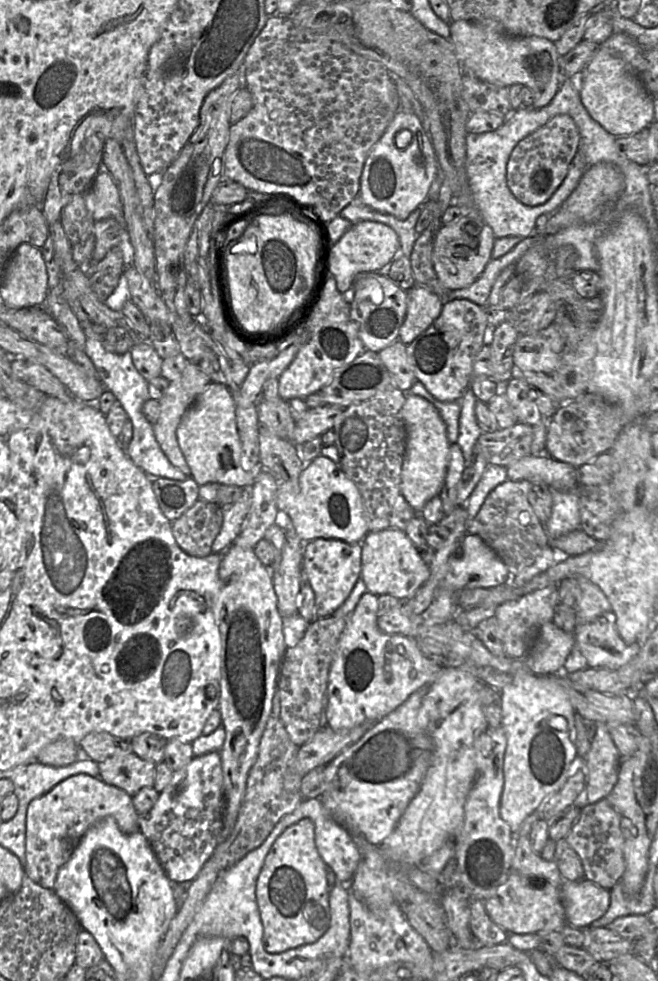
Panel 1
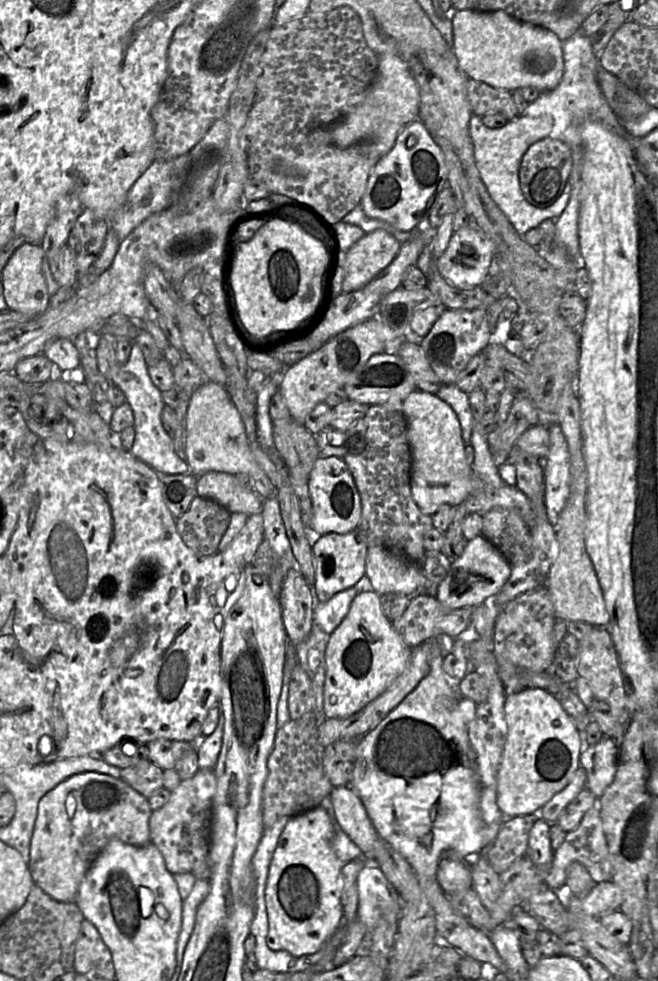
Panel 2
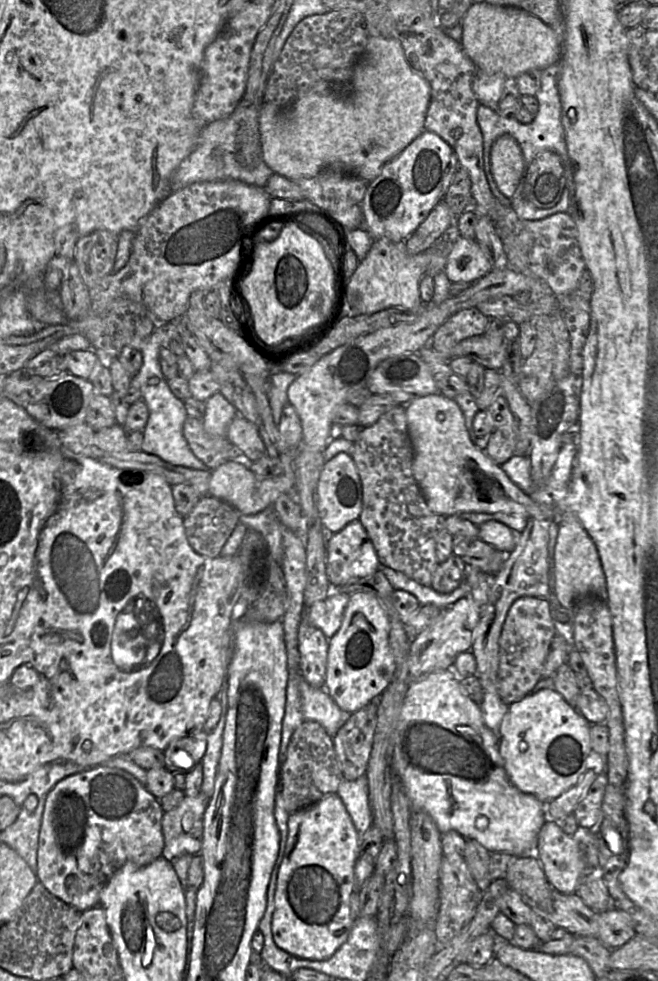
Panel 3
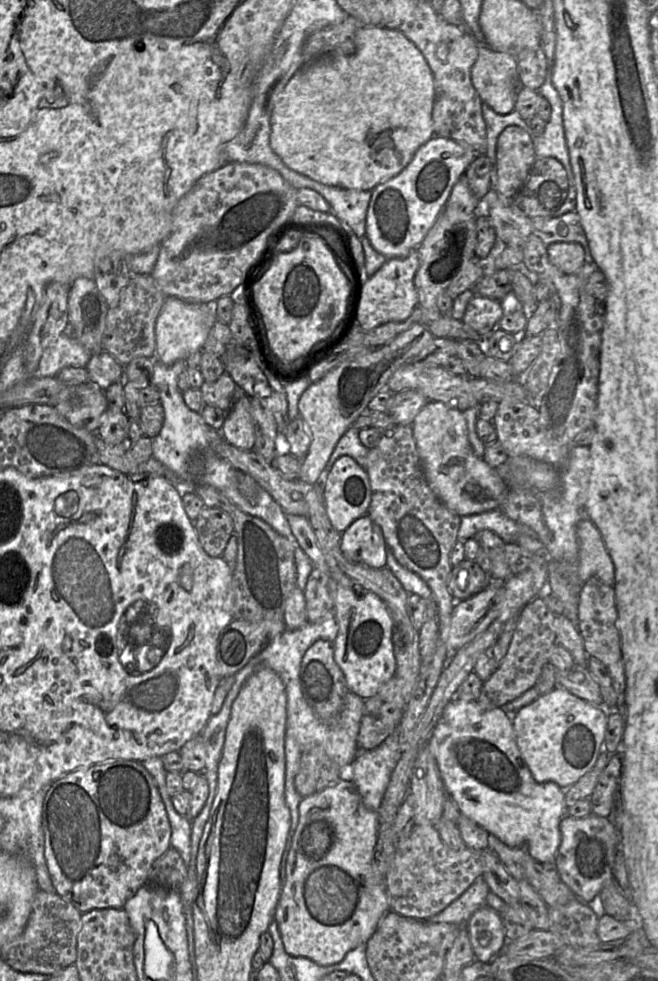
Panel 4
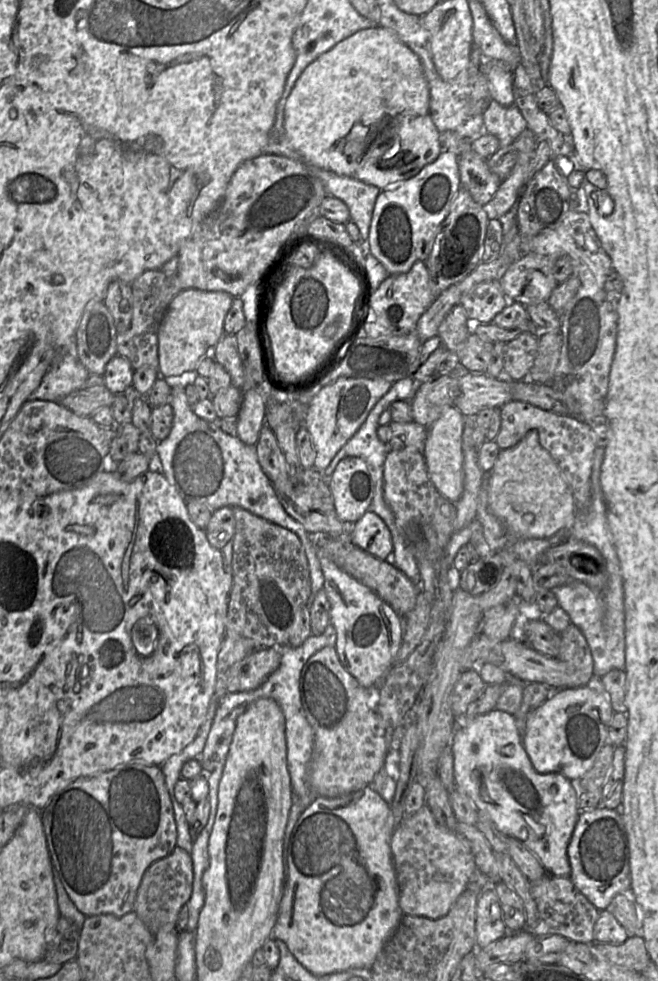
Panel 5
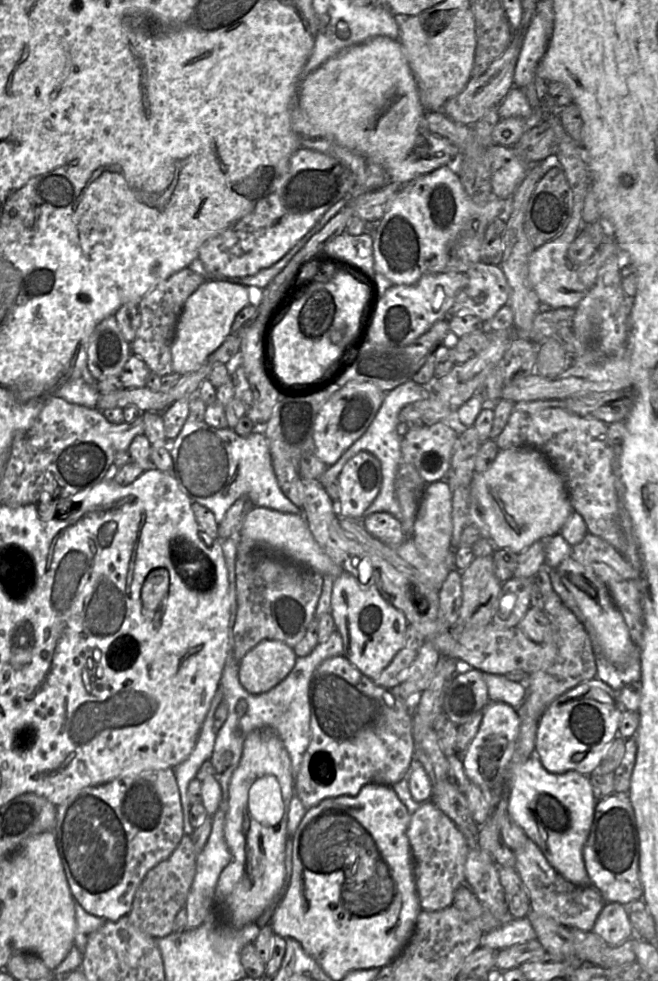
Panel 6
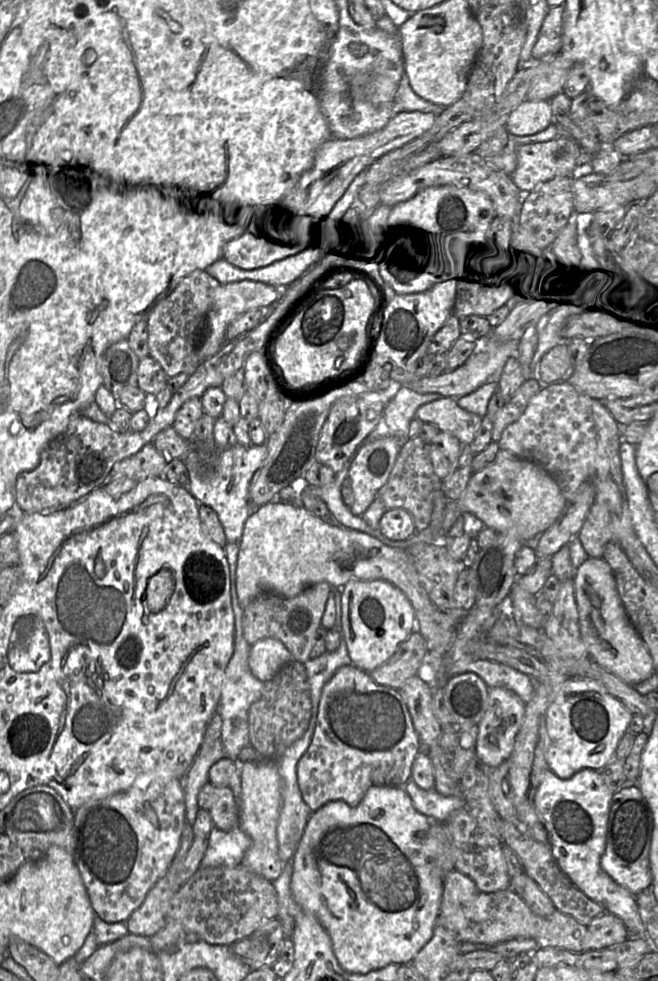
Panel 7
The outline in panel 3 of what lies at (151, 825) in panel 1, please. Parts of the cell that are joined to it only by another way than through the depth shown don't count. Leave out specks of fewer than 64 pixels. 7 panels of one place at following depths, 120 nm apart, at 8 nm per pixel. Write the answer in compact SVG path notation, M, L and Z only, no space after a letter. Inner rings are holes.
M202 792L186 796L173 810L164 812L162 832L164 848L161 857L172 861L184 855L198 855L202 847L204 813L209 798Z

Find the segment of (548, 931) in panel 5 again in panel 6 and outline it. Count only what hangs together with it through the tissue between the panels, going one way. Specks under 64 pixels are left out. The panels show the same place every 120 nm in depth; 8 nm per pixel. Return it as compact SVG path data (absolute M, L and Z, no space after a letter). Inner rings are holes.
M529 838L521 848L513 852L516 860L515 869L529 893L531 912L552 918L570 929L592 931L605 905L600 892L593 886L576 885L562 877L550 865L539 846Z

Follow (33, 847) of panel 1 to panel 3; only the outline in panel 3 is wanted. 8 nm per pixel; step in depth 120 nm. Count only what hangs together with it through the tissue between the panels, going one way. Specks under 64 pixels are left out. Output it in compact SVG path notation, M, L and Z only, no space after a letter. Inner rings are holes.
M98 765L59 781L47 794L38 839L36 877L52 895L84 912L100 904L100 892L126 863L142 867L161 857L164 848L160 801L132 774Z

